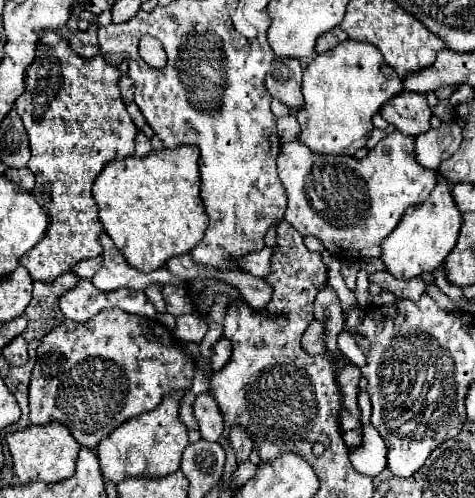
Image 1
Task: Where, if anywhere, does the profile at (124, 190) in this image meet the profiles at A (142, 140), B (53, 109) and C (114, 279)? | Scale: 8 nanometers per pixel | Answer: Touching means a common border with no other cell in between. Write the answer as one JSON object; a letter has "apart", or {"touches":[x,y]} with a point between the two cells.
{"A":{"touches":[142,155]},"B":{"touches":[92,185]},"C":{"touches":[125,258]}}

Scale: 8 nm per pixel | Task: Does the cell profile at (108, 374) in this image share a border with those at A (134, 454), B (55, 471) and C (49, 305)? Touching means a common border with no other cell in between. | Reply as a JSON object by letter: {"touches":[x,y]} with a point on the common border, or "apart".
{"A":{"touches":[138,414]},"B":{"touches":[64,426]},"C":{"touches":[52,329]}}

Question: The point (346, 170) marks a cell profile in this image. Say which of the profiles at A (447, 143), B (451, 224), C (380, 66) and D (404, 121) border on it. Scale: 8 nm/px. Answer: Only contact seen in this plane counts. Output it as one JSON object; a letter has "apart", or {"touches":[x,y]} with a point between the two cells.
{"A":{"touches":[418,161]},"B":{"touches":[404,214]},"C":{"touches":[322,154]},"D":{"touches":[404,133]}}

